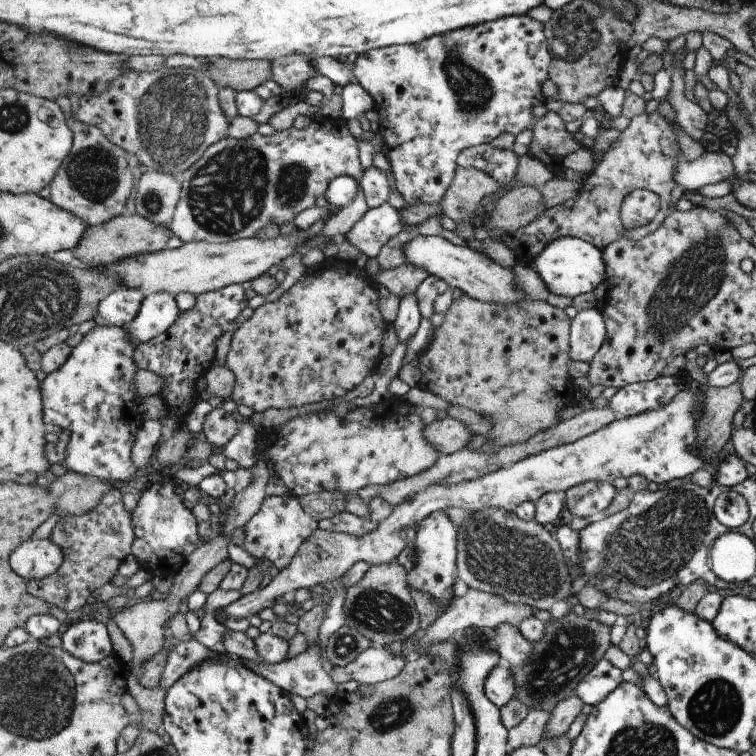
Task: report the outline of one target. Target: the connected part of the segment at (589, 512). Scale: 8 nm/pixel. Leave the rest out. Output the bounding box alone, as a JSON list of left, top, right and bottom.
[566,482,617,519]

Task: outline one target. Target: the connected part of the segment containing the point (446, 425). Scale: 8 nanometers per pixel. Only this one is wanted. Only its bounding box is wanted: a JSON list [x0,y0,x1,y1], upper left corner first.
[424,416,474,455]

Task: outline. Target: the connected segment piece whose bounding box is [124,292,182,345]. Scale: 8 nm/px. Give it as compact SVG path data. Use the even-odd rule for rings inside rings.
M169 292L146 296L138 317L124 327L138 345L166 333L178 321L182 311L177 298Z

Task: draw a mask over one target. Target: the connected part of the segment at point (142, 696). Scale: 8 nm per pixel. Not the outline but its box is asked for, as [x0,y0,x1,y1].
[118,672,167,753]

